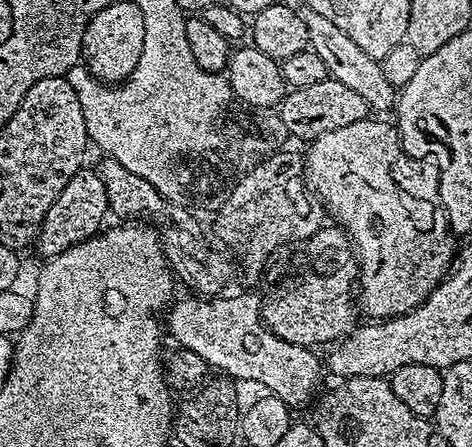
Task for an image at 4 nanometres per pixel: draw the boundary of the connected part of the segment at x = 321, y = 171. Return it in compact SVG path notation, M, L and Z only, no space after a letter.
M368 117L359 120L357 123L351 123L350 126L341 127L336 131L327 131L324 135L319 135L313 142L308 144L303 159L305 166L305 176L308 184L311 186L312 192L316 194L322 205L325 206L328 216L333 217L338 226L344 229L346 234L351 238L352 248L357 248L355 252L355 265L359 270L359 309L362 314L365 313L369 319L388 319L390 317L401 317L407 311L411 311L415 307L419 307L431 295L431 291L435 291L436 287L447 274L450 272L451 266L455 261L455 245L453 249L454 234L449 227L449 220L445 214L445 208L441 202L441 192L439 191L439 183L441 182L441 172L432 162L422 158L416 158L407 155L402 147L401 136L399 136L396 126L383 121L375 120L375 117Z

